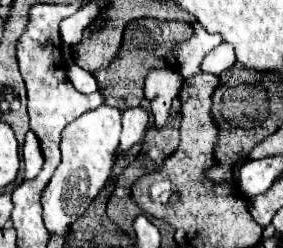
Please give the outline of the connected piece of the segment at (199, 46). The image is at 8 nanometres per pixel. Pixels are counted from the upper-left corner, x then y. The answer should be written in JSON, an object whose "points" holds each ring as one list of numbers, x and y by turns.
{"points":[[195,22,193,24,193,36,181,44,173,44,173,54,175,54,177,64,179,64,177,72,183,78,197,76,201,60,205,58,205,54,211,52,221,42,223,42,221,36,205,32,205,28,201,28,201,24]]}

